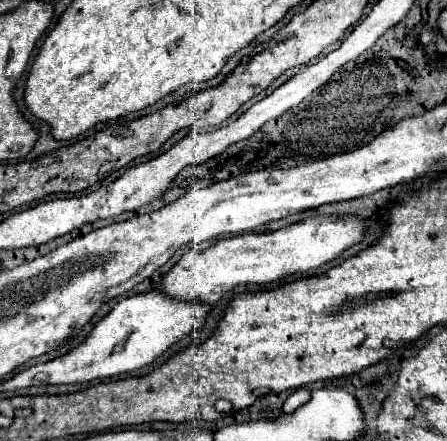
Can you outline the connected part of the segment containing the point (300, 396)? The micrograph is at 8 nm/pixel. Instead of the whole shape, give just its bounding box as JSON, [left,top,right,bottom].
[283,388,309,414]

